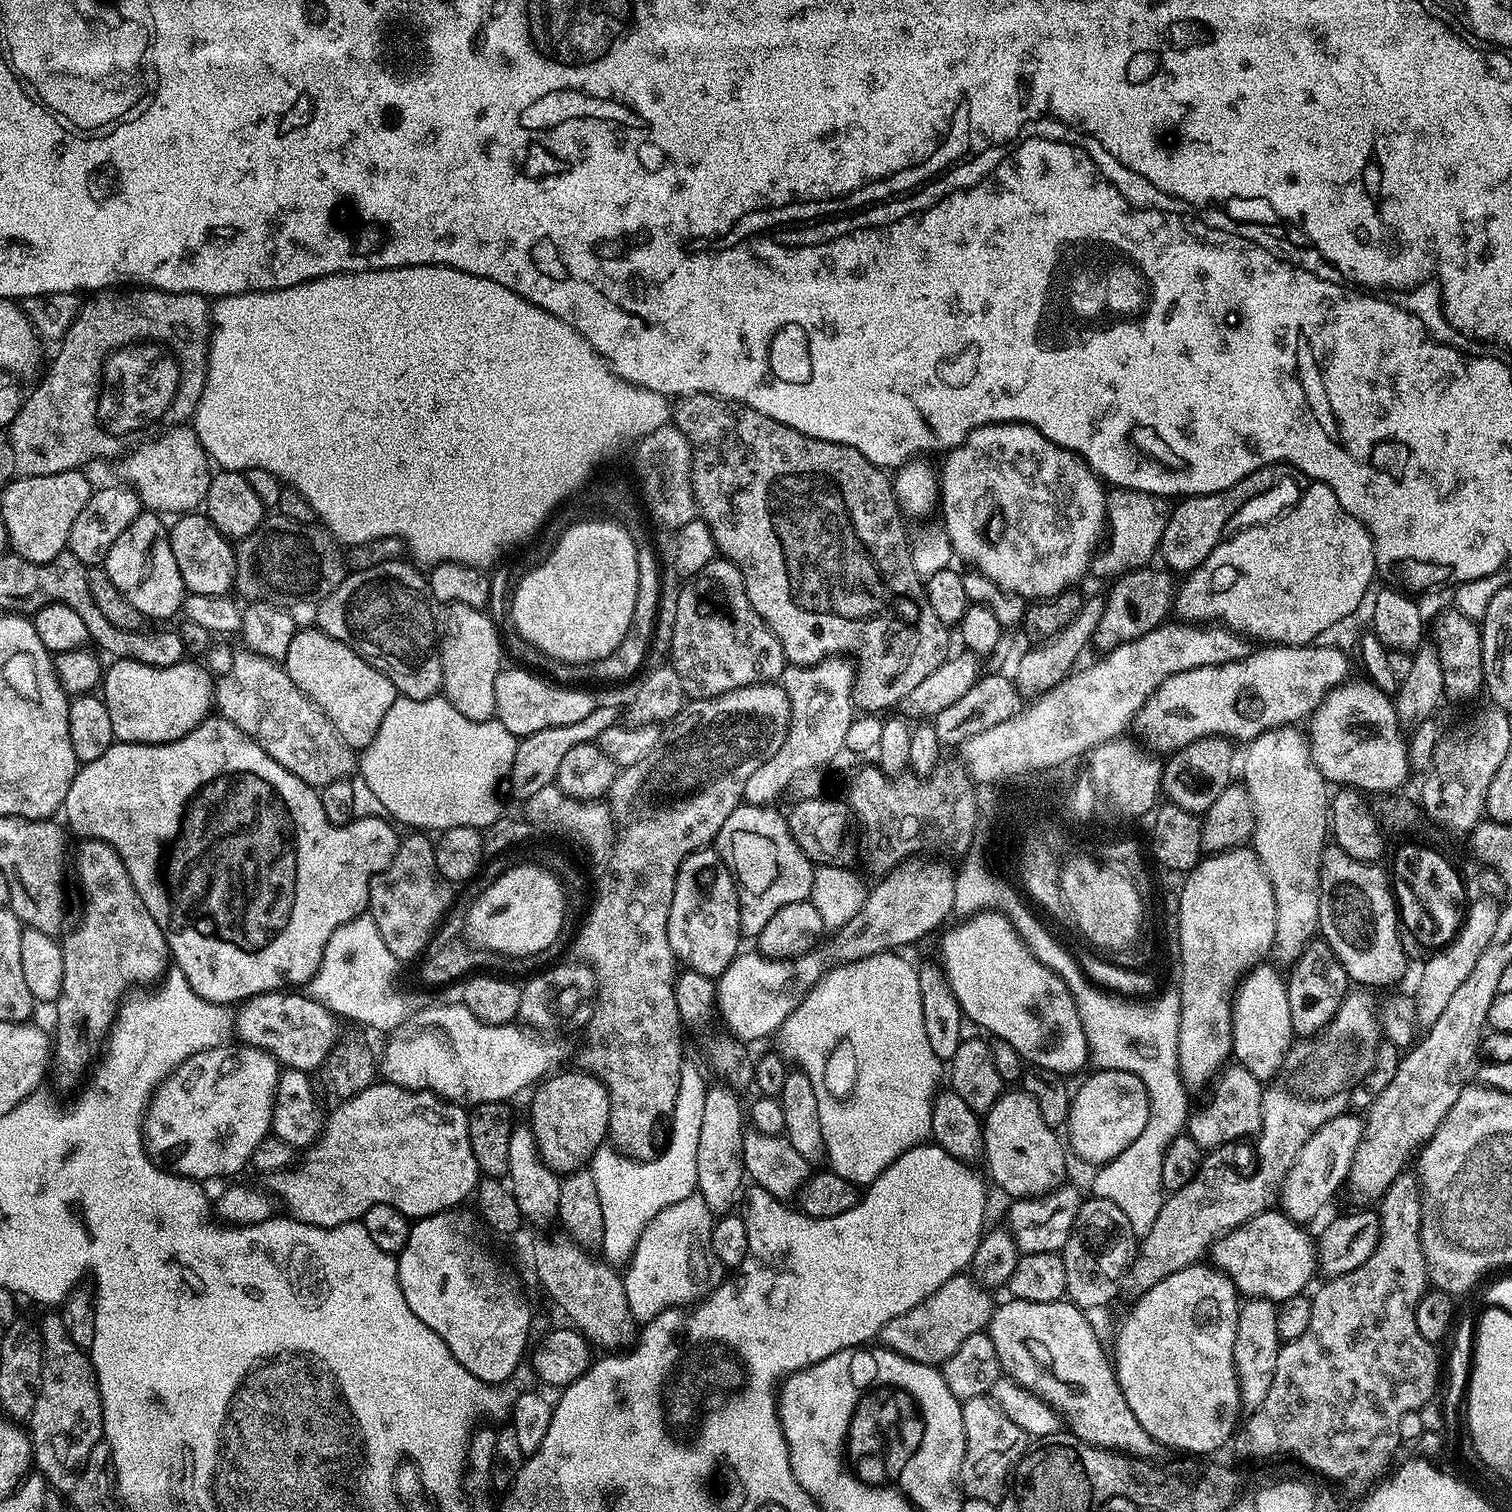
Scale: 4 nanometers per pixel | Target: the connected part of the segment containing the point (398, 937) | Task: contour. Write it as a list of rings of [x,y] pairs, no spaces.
[[[408,834],[401,839],[400,845],[398,846],[398,854],[394,854],[394,862],[390,862],[390,866],[386,866],[386,870],[382,870],[378,874],[374,874],[374,878],[370,882],[370,894],[368,895],[368,906],[367,911],[374,918],[374,926],[378,926],[378,934],[382,934],[382,942],[386,942],[386,950],[390,950],[390,954],[394,954],[394,958],[401,962],[407,962],[407,960],[419,961],[423,957],[424,953],[428,950],[428,943],[431,942],[432,937],[435,935],[438,928],[441,927],[442,921],[452,908],[454,904],[454,885],[440,873],[438,866],[438,858],[436,857],[436,844],[434,843],[433,837],[428,834]]]

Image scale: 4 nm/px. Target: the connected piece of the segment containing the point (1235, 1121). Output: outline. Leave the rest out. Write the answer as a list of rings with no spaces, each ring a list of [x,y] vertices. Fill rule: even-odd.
[[[1229,1063],[1215,1077],[1216,1089],[1208,1100],[1205,1108],[1200,1108],[1188,1117],[1186,1135],[1194,1138],[1202,1150],[1208,1148],[1220,1148],[1223,1144],[1232,1144],[1243,1136],[1255,1137],[1260,1130],[1262,1122],[1262,1094],[1264,1084],[1250,1074],[1250,1070],[1243,1068],[1241,1064]]]

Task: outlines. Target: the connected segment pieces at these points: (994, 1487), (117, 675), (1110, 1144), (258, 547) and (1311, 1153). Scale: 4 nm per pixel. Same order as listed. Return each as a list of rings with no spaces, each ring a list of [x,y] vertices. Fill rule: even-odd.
[[[988,1396],[963,1401],[962,1426],[964,1427],[964,1460],[960,1467],[958,1487],[967,1499],[982,1498],[982,1502],[999,1505],[1006,1495],[1010,1477],[1024,1453],[1029,1451],[1030,1438]]]
[[[112,660],[104,669],[102,699],[106,714],[110,714],[116,740],[125,744],[169,744],[196,728],[209,715],[214,704],[213,677],[196,664],[199,663],[181,662],[174,666],[155,668],[133,660]]]
[[[1126,1070],[1093,1071],[1093,1076],[1085,1075],[1080,1089],[1075,1089],[1072,1097],[1073,1109],[1080,1108],[1080,1156],[1093,1160],[1093,1165],[1103,1166],[1113,1160],[1142,1130],[1146,1130],[1150,1118],[1150,1098],[1142,1078],[1126,1074]]]
[[[272,514],[264,519],[264,521],[261,522],[259,526],[247,536],[246,539],[239,541],[239,543],[235,545],[234,551],[236,553],[236,582],[234,588],[237,593],[240,591],[241,594],[245,596],[243,599],[248,602],[268,600],[269,598],[276,602],[288,602],[284,600],[300,600],[304,595],[307,594],[307,592],[309,598],[312,599],[313,602],[319,602],[323,600],[324,597],[329,596],[330,593],[333,592],[334,589],[336,589],[337,586],[344,581],[344,577],[346,575],[345,549],[341,547],[336,537],[333,536],[327,528],[323,526],[305,527],[305,525],[294,522],[290,518],[286,518],[285,516],[281,516],[279,514]]]
[[[1345,1114],[1338,1118],[1330,1118],[1330,1122],[1326,1122],[1326,1126],[1319,1128],[1311,1138],[1306,1142],[1306,1146],[1302,1146],[1302,1150],[1298,1154],[1298,1158],[1294,1162],[1294,1166],[1290,1166],[1290,1170],[1284,1179],[1284,1185],[1280,1188],[1278,1197],[1279,1207],[1284,1215],[1295,1220],[1297,1224],[1307,1225],[1307,1220],[1312,1220],[1328,1203],[1332,1200],[1332,1195],[1339,1190],[1343,1184],[1352,1175],[1352,1163],[1354,1162],[1354,1154],[1358,1150],[1358,1146],[1364,1138],[1365,1121],[1360,1120],[1353,1114]]]

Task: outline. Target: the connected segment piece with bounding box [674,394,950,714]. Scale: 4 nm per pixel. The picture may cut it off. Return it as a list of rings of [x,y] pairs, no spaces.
[[[698,394],[683,397],[675,405],[674,423],[678,430],[682,430],[682,434],[692,447],[692,489],[696,495],[699,519],[705,520],[710,526],[717,553],[725,560],[733,560],[742,570],[742,578],[746,582],[746,598],[750,598],[750,606],[758,610],[760,617],[768,623],[768,629],[778,638],[788,664],[816,664],[827,656],[851,654],[858,661],[854,704],[857,709],[868,714],[883,713],[883,708],[892,708],[895,704],[897,707],[907,698],[910,690],[914,690],[914,686],[920,685],[929,674],[934,674],[934,670],[938,670],[938,666],[942,666],[942,662],[950,655],[950,628],[940,621],[938,614],[934,614],[928,595],[924,593],[920,596],[924,591],[924,584],[916,588],[916,582],[921,576],[912,576],[914,562],[908,564],[912,550],[904,552],[904,548],[910,544],[910,536],[904,533],[905,517],[901,513],[900,504],[896,501],[893,481],[885,469],[870,463],[865,456],[858,454],[858,450],[850,446],[826,442],[822,438],[810,438],[782,422],[774,422],[774,418],[750,406],[740,404],[737,400],[724,400],[720,396]]]

